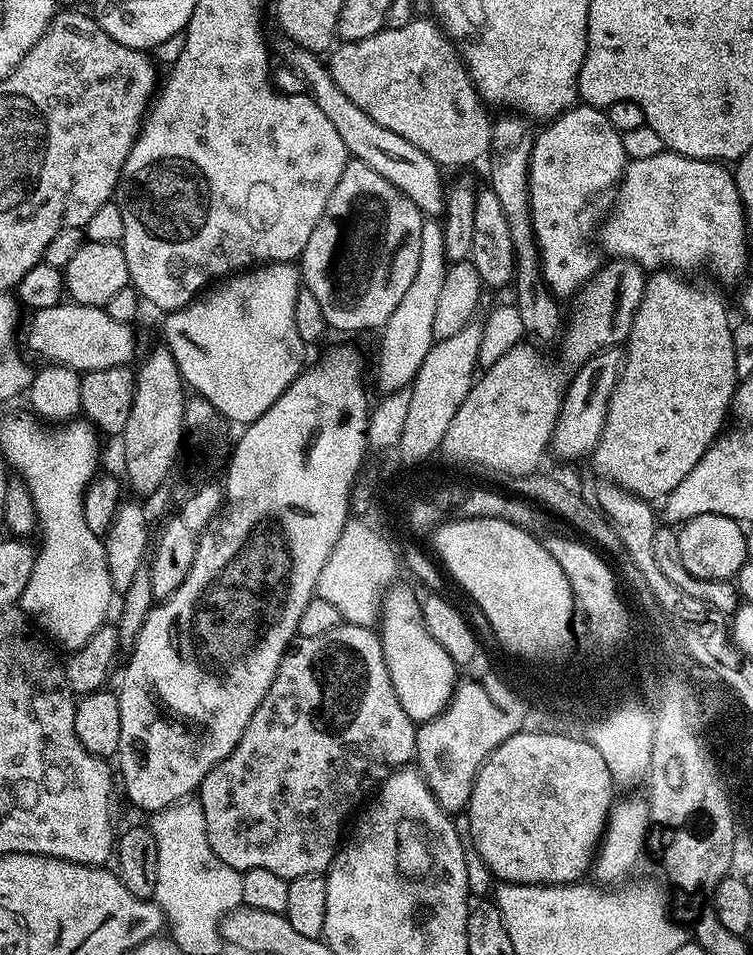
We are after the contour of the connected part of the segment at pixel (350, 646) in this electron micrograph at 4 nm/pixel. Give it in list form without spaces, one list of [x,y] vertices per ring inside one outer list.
[[[341,622],[326,634],[318,634],[314,638],[300,636],[284,653],[282,662],[274,674],[274,682],[270,682],[266,698],[262,698],[258,710],[254,710],[254,718],[246,722],[246,730],[242,730],[238,746],[234,746],[234,750],[230,750],[230,754],[222,758],[222,762],[218,762],[218,766],[214,766],[200,783],[198,799],[206,814],[206,838],[210,838],[210,850],[214,850],[214,854],[218,854],[218,858],[222,858],[226,866],[242,874],[255,868],[271,870],[283,880],[290,881],[302,878],[302,874],[327,873],[345,835],[344,823],[347,822],[348,815],[352,811],[355,813],[365,803],[364,792],[371,793],[384,783],[384,779],[390,773],[413,763],[417,727],[417,721],[412,720],[410,714],[406,714],[406,710],[402,710],[402,702],[398,702],[398,694],[394,694],[394,682],[390,682],[390,670],[386,670],[386,658],[382,654],[379,635],[372,628]]]

